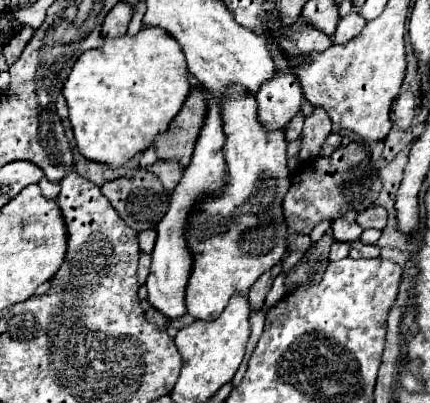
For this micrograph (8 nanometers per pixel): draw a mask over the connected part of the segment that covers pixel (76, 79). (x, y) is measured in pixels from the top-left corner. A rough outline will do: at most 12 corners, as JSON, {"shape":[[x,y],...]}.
{"shape":[[143,27],[83,53],[63,87],[81,155],[123,167],[191,89]]}

